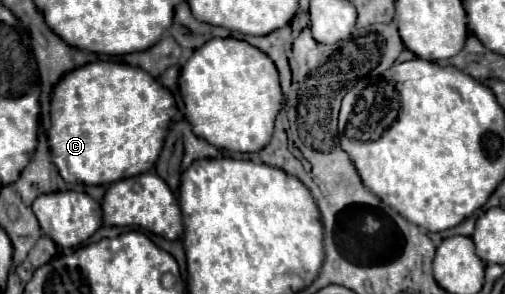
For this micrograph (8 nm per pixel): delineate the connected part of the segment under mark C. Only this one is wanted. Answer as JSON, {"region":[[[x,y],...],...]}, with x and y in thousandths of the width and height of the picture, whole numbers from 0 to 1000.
{"region":[[[182,211],[135,245],[111,286],[99,354],[103,429],[95,442],[95,490],[105,554],[131,619],[182,633],[222,626],[301,578],[349,381],[345,333],[333,299],[293,245],[238,211]]]}

